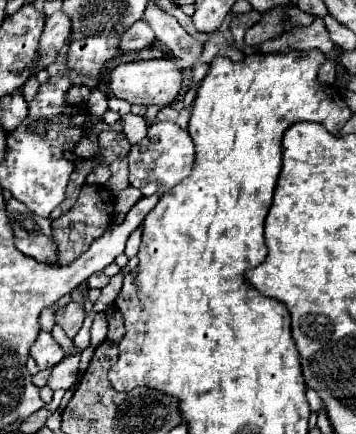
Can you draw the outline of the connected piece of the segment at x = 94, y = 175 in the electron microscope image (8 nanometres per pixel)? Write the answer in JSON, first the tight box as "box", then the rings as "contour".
{"box":[86,163,110,185],"contour":[[[100,163],[100,165],[94,167],[94,171],[88,175],[86,183],[90,183],[90,185],[104,185],[108,179],[110,179],[110,169],[108,169],[108,165]]]}

